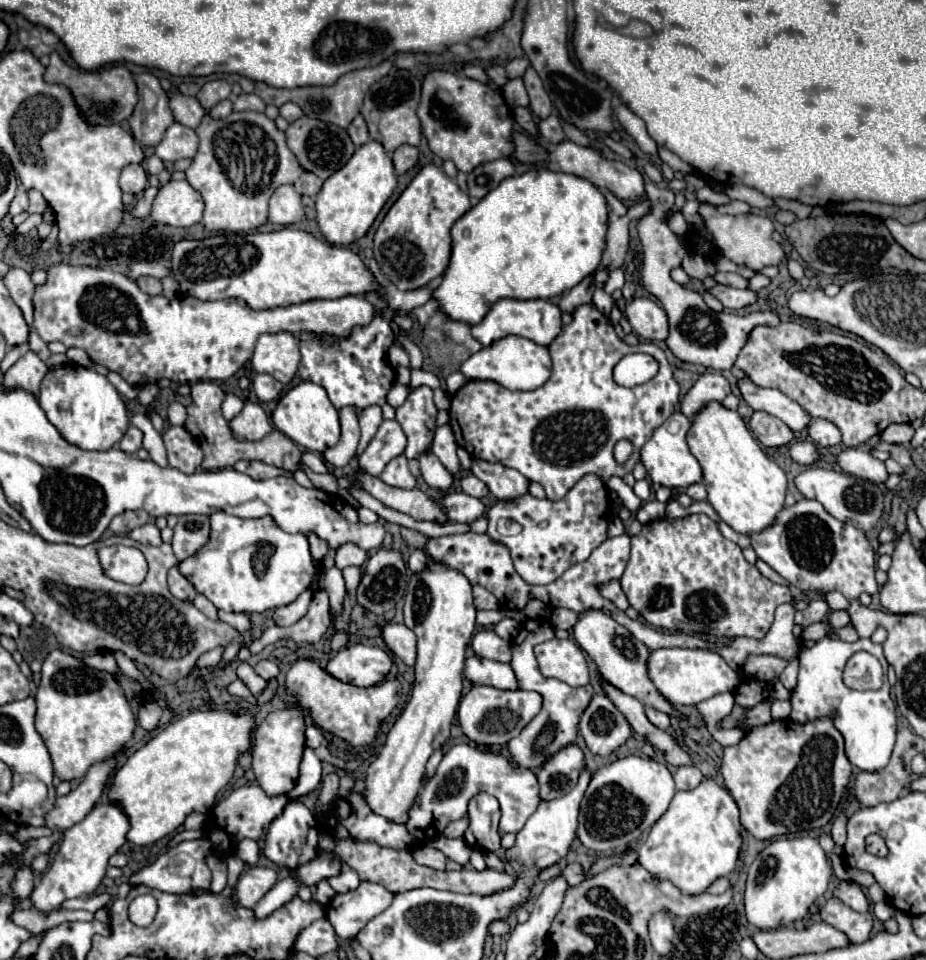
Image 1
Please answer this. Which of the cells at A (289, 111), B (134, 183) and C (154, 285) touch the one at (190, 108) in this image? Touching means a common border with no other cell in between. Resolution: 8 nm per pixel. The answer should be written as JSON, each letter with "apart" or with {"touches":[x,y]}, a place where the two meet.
{"A":"apart","B":"apart","C":"apart"}

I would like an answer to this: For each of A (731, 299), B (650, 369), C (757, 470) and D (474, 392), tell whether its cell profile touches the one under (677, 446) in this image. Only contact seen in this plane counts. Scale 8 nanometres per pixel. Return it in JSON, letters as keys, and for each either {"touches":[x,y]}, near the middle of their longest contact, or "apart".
{"A":"apart","B":"apart","C":{"touches":[691,451]},"D":{"touches":[651,436]}}

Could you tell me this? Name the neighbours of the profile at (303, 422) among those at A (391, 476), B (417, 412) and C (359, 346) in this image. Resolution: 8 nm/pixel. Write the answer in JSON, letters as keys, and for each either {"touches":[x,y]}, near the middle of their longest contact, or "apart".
{"A":"apart","B":"apart","C":{"touches":[324,390]}}

